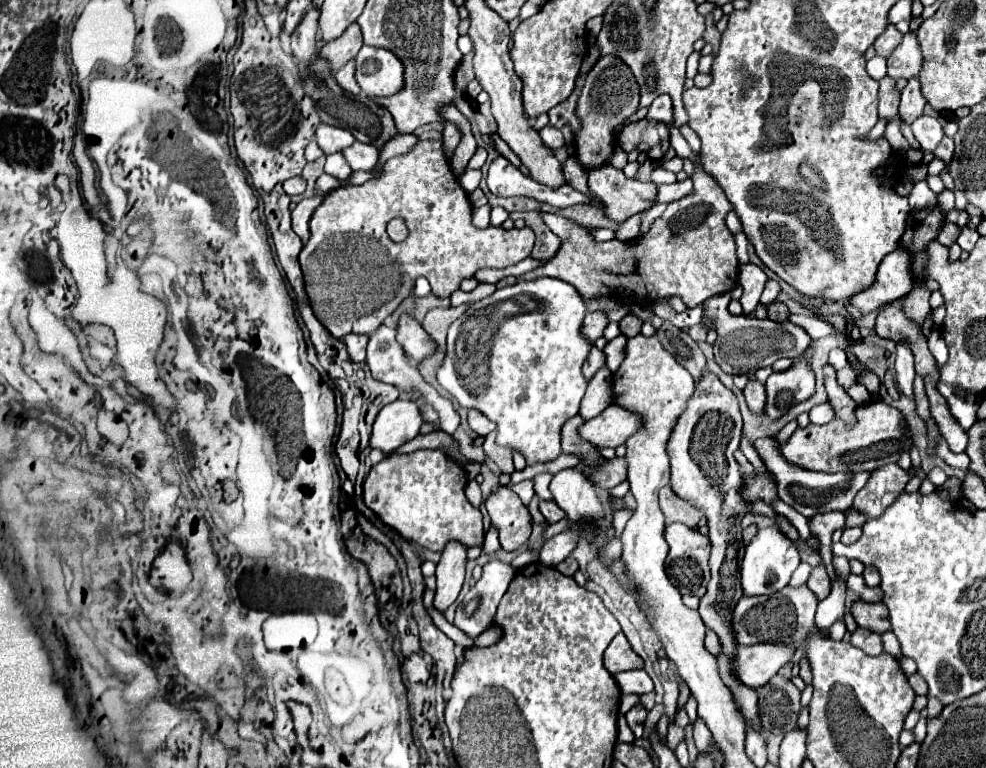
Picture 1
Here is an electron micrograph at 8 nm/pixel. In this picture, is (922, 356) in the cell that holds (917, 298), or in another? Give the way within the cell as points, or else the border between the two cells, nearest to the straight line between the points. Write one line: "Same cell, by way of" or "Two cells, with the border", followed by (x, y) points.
Two cells, with the border (907, 295), (906, 301), (904, 302), (904, 311), (907, 317), (911, 321), (914, 321), (914, 323), (916, 323), (921, 329)

